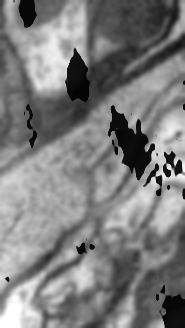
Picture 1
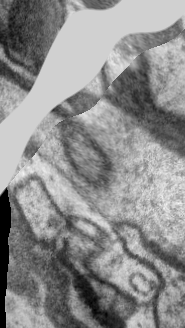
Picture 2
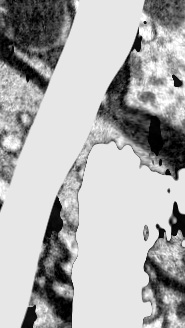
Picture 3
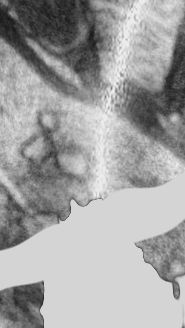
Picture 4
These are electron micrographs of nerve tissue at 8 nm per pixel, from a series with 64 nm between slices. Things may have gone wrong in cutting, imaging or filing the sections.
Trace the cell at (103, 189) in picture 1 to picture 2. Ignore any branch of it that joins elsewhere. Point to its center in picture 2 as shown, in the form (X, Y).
(85, 155)

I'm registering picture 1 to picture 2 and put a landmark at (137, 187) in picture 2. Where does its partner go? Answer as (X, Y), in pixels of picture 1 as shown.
(73, 191)

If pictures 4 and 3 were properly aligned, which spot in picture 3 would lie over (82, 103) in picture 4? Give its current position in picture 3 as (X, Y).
(105, 123)

